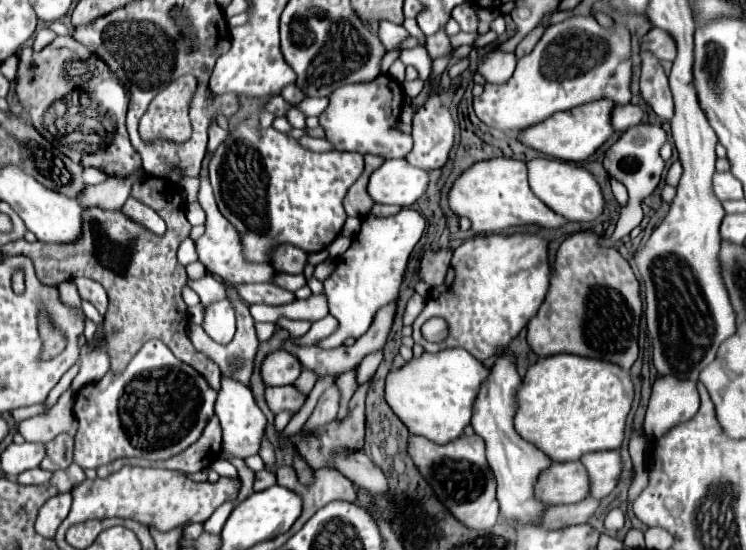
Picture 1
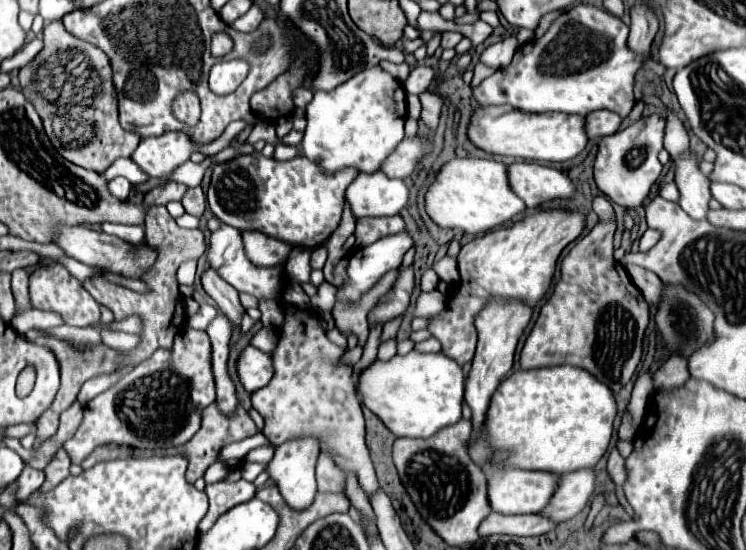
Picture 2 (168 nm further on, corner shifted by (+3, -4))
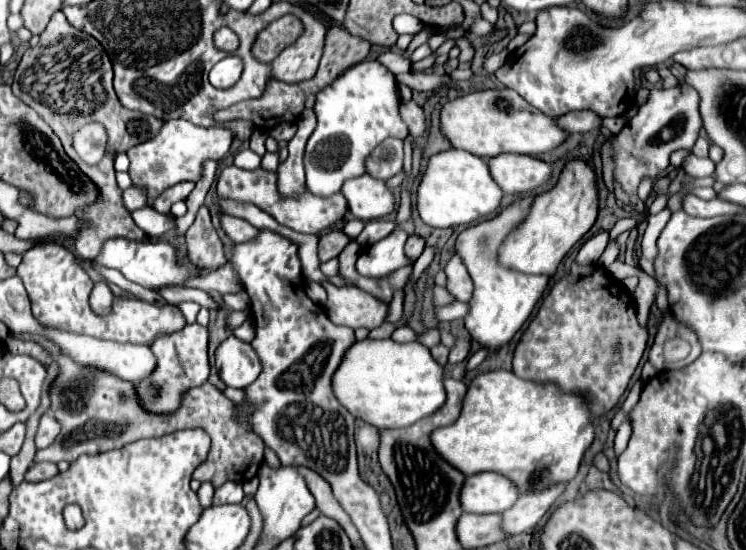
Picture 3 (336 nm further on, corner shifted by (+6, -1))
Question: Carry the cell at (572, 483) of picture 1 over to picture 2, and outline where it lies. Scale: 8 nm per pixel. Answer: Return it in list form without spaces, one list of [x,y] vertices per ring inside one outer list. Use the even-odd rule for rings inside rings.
[[[507,469],[503,475],[489,477],[489,503],[491,509],[503,515],[519,515],[519,513],[539,513],[551,501],[559,487],[561,475],[549,471],[527,471],[527,469]]]

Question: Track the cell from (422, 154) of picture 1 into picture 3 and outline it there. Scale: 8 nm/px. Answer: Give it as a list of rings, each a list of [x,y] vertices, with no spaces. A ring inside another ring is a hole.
[[[388,138],[384,140],[368,158],[366,158],[366,172],[372,178],[388,180],[402,170],[402,140]]]

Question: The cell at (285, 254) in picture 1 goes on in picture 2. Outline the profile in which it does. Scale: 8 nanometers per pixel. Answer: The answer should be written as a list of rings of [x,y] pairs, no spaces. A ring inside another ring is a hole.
[[[255,231],[243,235],[243,241],[249,261],[257,267],[279,267],[291,253],[291,245],[267,235],[259,235]]]

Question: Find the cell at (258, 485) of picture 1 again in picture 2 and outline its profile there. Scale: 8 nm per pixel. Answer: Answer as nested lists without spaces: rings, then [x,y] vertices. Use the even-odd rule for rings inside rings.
[[[239,479],[239,483],[227,483],[227,481],[219,481],[219,483],[211,483],[205,487],[205,493],[209,495],[209,511],[207,515],[201,519],[199,523],[199,533],[209,531],[215,521],[227,513],[231,507],[249,501],[255,497],[255,485],[247,483],[245,479]]]

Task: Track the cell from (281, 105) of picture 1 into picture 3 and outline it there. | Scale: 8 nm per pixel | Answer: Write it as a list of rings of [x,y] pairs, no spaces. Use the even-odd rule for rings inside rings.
[[[168,120],[158,136],[128,150],[128,174],[132,178],[132,184],[146,192],[146,206],[152,206],[166,188],[184,180],[200,180],[204,162],[220,160],[228,153],[232,141],[231,131],[224,126],[204,128],[192,122],[188,124],[186,120]]]

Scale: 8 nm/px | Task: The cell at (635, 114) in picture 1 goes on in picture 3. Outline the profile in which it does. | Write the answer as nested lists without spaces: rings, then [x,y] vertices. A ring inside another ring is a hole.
[[[568,112],[566,116],[556,118],[556,126],[568,134],[584,134],[594,128],[600,128],[600,118],[594,112]]]

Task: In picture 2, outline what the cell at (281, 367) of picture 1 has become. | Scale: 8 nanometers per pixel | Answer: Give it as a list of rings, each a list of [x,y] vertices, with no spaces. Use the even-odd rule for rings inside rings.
[[[249,345],[249,347],[241,353],[241,357],[239,357],[239,361],[237,361],[237,371],[239,371],[239,379],[241,379],[243,387],[245,387],[249,393],[265,387],[265,385],[271,381],[273,373],[275,373],[271,355],[259,351],[259,349],[253,347],[253,345]]]

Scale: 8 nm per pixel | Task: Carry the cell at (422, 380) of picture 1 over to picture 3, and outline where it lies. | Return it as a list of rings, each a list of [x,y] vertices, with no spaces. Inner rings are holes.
[[[392,338],[356,340],[332,376],[332,392],[354,418],[378,430],[406,428],[434,414],[446,402],[442,366],[432,358],[430,350],[420,342],[400,344]]]

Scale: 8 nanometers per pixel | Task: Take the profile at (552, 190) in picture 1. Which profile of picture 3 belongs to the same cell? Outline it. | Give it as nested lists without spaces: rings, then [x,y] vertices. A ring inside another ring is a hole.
[[[500,154],[488,158],[488,168],[506,194],[532,192],[550,176],[550,164],[524,154]]]

